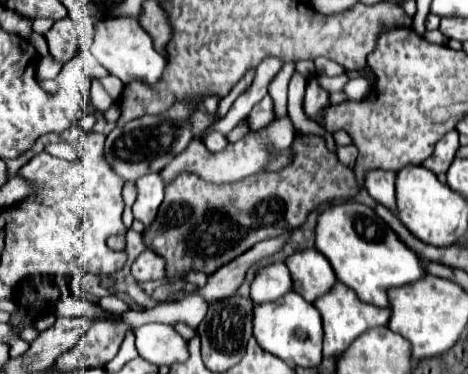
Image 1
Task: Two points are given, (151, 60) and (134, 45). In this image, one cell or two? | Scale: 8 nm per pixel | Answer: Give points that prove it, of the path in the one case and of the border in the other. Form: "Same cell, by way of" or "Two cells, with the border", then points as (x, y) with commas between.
Same cell, by way of (144, 47)

